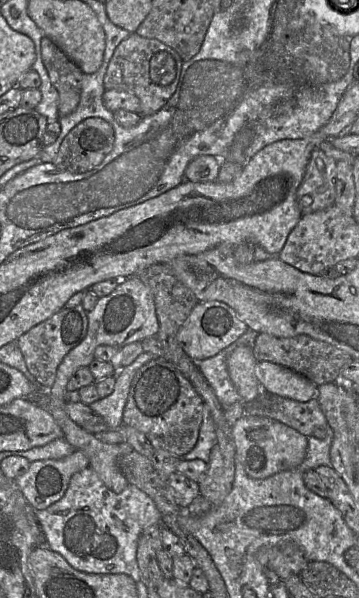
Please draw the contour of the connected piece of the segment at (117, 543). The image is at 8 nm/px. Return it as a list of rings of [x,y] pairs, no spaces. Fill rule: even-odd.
[[[89,466],[71,477],[60,500],[44,510],[35,510],[35,517],[44,534],[45,545],[59,553],[74,569],[89,574],[126,574],[136,582],[141,580],[136,561],[139,539],[147,527],[157,524],[163,526],[161,513],[146,493],[130,484],[122,492],[115,493]]]

